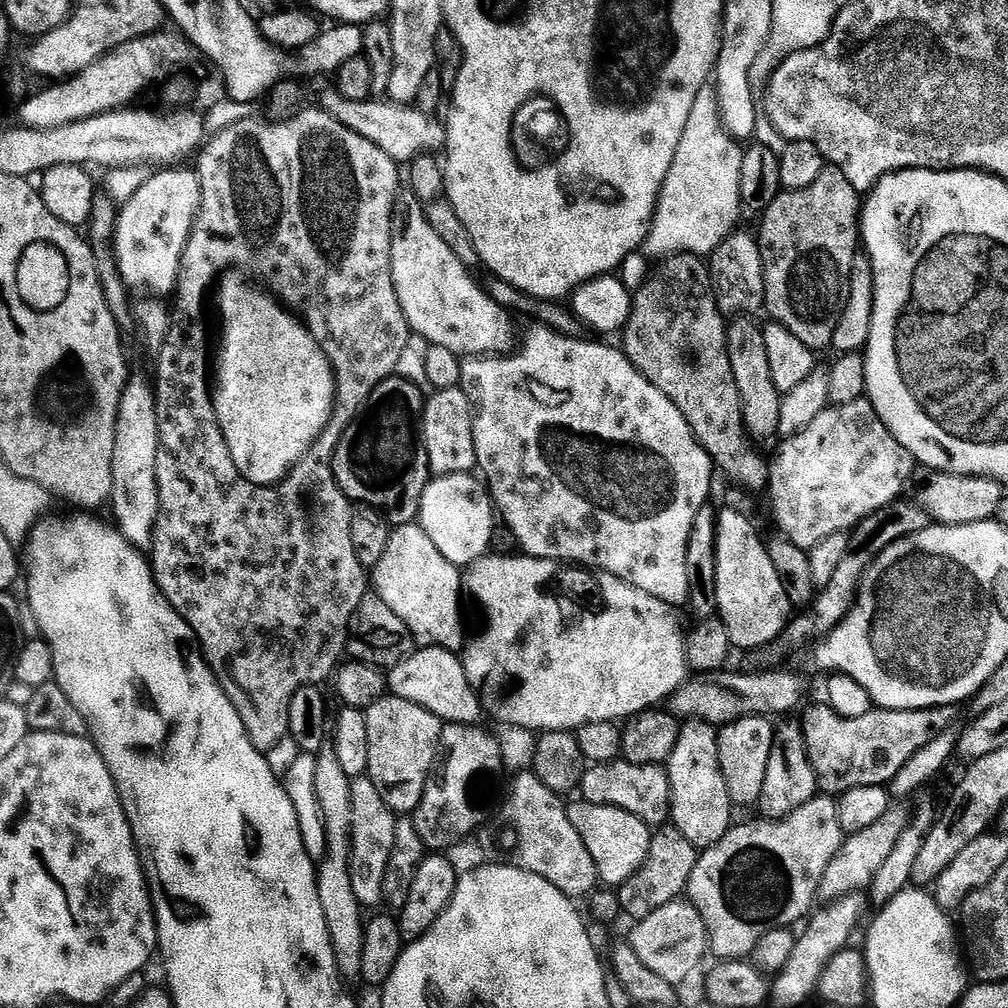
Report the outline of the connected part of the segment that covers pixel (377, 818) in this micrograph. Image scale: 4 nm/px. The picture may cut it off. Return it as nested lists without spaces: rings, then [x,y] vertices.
[[[367,775],[358,777],[350,786],[350,826],[352,827],[352,865],[350,882],[354,882],[354,898],[358,898],[361,909],[376,908],[385,903],[384,879],[390,866],[390,854],[394,850],[394,830],[397,813],[382,802],[378,786]]]

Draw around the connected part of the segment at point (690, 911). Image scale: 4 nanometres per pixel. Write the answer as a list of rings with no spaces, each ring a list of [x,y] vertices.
[[[683,899],[671,900],[666,906],[654,910],[646,918],[635,921],[632,927],[630,947],[654,974],[666,978],[674,986],[687,978],[692,971],[705,962],[704,955],[709,955],[708,931],[702,922],[702,914],[690,902]]]

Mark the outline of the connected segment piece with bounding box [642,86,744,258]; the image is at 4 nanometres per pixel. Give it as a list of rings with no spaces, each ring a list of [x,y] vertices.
[[[706,86],[698,90],[698,98],[694,98],[694,107],[691,108],[690,118],[686,122],[686,130],[682,130],[682,138],[678,142],[678,154],[674,154],[670,174],[660,191],[656,218],[644,240],[643,255],[649,258],[667,258],[681,254],[711,254],[728,236],[735,233],[738,228],[736,223],[740,220],[740,212],[742,213],[740,183],[743,157],[741,141],[734,139],[724,129],[715,87]]]

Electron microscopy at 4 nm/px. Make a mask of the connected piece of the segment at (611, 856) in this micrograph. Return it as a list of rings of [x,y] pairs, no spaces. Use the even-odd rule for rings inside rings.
[[[583,802],[569,803],[566,811],[570,826],[578,830],[578,838],[586,842],[586,850],[590,850],[590,858],[594,858],[596,875],[601,885],[619,886],[626,883],[646,862],[654,832],[634,814],[614,806],[594,806]]]

